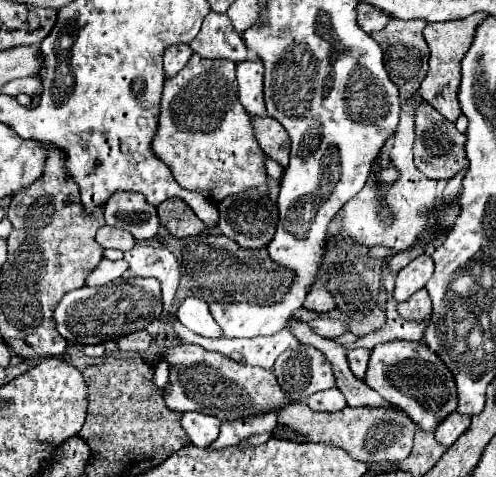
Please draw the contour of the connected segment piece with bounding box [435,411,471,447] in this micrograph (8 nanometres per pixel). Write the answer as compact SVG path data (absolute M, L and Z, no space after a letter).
M453 413L447 415L447 419L443 419L443 423L439 423L439 427L435 429L435 437L439 443L443 443L445 447L453 445L455 439L471 425L471 417L469 415L461 415L461 413Z

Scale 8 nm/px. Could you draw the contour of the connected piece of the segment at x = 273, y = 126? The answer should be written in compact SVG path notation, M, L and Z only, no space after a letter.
M251 117L251 125L255 129L255 139L259 147L275 159L279 165L289 163L289 135L287 131L271 117Z

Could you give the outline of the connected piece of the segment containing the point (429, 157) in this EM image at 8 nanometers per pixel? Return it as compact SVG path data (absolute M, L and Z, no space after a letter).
M421 103L417 109L417 123L415 123L415 165L419 171L423 171L427 177L437 181L449 181L461 171L467 171L469 163L465 157L465 135L455 129L451 121L447 121L437 109L433 109L429 103Z

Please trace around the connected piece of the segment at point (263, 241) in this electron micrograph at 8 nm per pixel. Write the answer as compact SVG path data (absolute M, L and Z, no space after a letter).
M243 191L241 195L229 195L223 203L217 203L219 209L219 229L225 237L233 239L243 249L261 249L273 239L279 211L269 195L259 195L257 191Z

